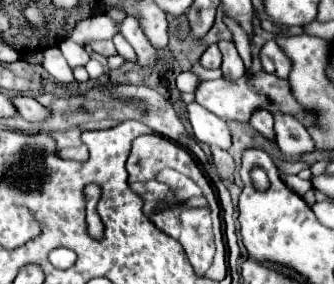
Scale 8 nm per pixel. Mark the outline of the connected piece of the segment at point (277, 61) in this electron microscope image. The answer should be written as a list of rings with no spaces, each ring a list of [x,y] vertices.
[[[269,40],[263,46],[263,50],[261,50],[261,64],[263,64],[265,72],[275,74],[277,78],[287,80],[289,74],[291,74],[291,60],[289,60],[289,56],[283,52],[283,48],[275,40]]]

